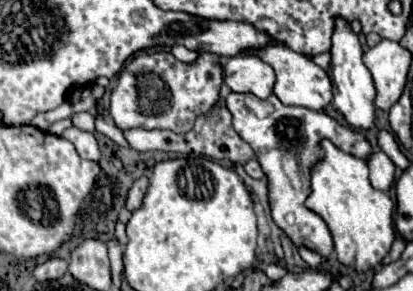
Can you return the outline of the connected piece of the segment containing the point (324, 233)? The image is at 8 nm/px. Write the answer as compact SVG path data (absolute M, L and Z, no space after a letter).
M229 92L227 96L227 108L233 116L233 128L237 134L253 148L257 162L261 164L263 172L267 174L269 182L269 198L271 198L271 210L273 210L273 222L293 240L295 246L303 246L307 250L313 250L321 256L329 256L333 252L333 238L331 232L321 216L305 208L305 198L309 196L309 184L311 184L311 166L323 156L319 148L319 140L329 138L335 146L339 146L343 152L367 158L371 154L371 146L365 138L365 134L341 126L335 118L325 114L323 110L309 110L305 106L287 106L271 94L267 98L269 104L273 104L273 114L259 118L255 110L247 104L245 94Z

